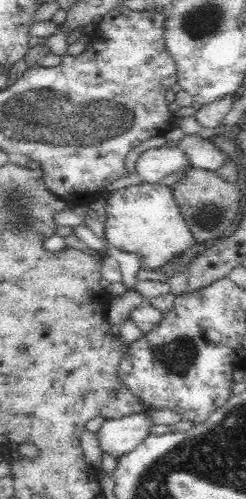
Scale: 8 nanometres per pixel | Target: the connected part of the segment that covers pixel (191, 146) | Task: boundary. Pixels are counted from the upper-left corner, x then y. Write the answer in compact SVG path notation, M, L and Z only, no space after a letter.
M196 134L185 135L175 142L175 145L186 154L194 168L216 171L229 159L222 150L215 146L212 139L202 138Z

